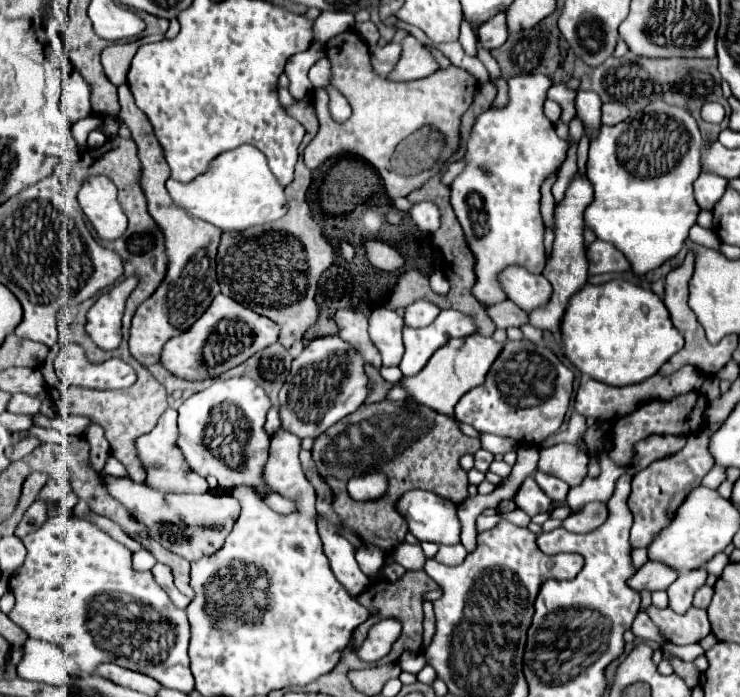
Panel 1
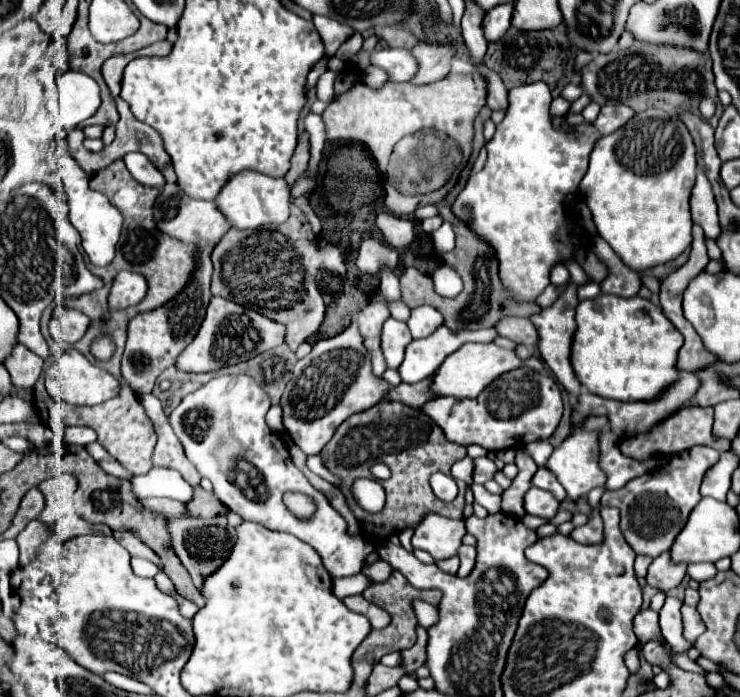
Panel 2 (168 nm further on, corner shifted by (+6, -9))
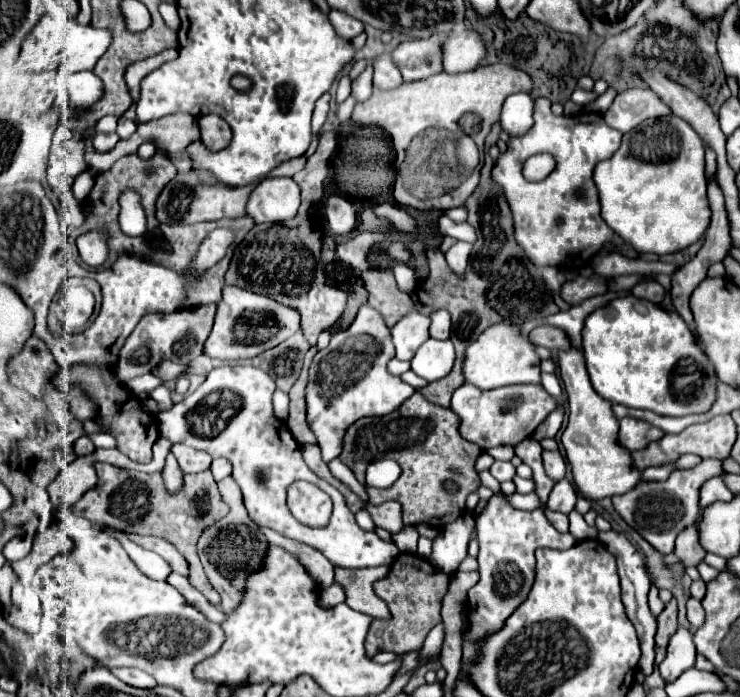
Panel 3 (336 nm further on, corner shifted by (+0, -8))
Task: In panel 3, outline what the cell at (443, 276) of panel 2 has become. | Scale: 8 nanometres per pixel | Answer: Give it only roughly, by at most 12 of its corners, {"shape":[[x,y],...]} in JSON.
{"shape":[[456,242],[446,252],[448,266],[462,274],[472,246]]}

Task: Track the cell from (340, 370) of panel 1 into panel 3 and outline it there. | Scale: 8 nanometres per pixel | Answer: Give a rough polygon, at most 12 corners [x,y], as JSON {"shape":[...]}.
{"shape":[[364,304],[310,366],[308,426],[324,462],[350,424],[416,390],[392,376],[390,328]]}

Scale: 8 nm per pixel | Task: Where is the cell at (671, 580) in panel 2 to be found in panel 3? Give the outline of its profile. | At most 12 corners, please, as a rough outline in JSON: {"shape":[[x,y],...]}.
{"shape":[[698,524],[678,534],[674,552],[684,566],[698,566],[706,550]]}

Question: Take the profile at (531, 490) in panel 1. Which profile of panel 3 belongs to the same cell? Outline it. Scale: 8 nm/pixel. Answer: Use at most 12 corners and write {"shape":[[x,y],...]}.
{"shape":[[564,478],[552,488],[546,506],[570,514],[576,490]]}

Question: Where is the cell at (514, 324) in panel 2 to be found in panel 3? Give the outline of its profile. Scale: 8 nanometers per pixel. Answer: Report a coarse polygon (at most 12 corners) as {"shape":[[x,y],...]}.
{"shape":[[542,324],[530,340],[550,350],[570,350],[564,330]]}

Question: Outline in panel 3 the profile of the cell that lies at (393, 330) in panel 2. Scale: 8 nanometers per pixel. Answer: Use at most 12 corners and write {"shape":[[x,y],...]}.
{"shape":[[406,314],[394,328],[398,360],[412,360],[430,338],[430,318]]}

